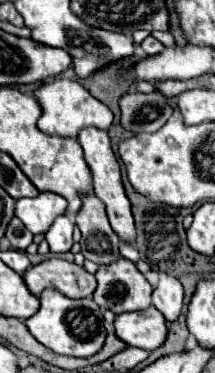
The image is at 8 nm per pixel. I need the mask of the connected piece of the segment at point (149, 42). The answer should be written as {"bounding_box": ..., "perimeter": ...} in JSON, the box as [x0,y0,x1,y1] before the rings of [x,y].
{"bounding_box":[140,36,164,56],"perimeter":[[[148,36],[142,44],[140,44],[142,48],[144,48],[144,52],[148,54],[148,56],[154,56],[154,54],[160,54],[162,50],[164,50],[164,46],[162,46],[162,42],[158,42],[154,36]]]}

